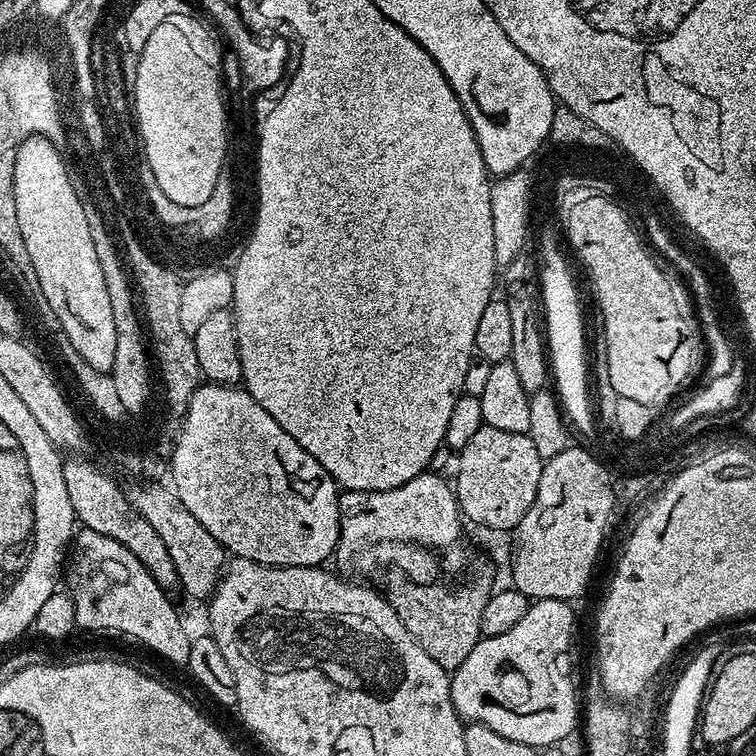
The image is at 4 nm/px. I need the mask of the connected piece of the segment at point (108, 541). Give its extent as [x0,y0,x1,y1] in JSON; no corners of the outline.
[66,527,192,665]

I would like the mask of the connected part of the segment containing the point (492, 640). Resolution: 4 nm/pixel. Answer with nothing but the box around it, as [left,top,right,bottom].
[450,600,577,750]

